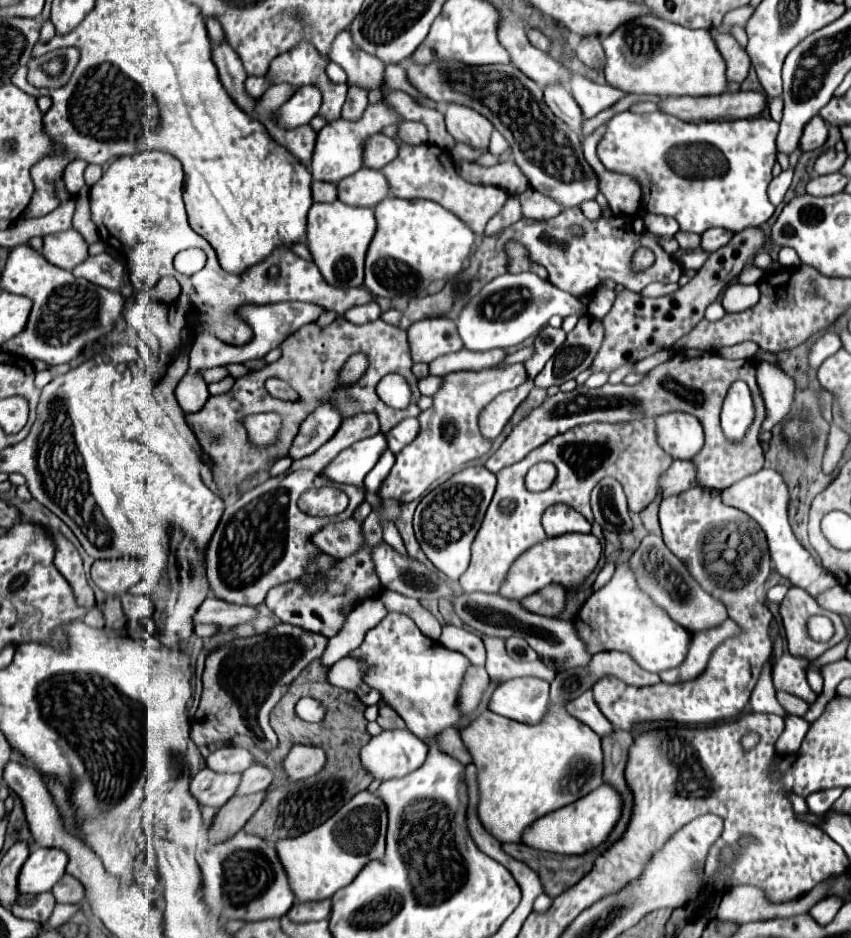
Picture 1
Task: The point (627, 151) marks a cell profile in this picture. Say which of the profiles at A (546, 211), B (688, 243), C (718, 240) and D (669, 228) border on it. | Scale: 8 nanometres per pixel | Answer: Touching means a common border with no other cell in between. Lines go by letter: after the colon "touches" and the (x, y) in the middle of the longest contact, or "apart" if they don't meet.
A: apart
B: touches (689, 231)
C: touches (718, 227)
D: touches (664, 215)

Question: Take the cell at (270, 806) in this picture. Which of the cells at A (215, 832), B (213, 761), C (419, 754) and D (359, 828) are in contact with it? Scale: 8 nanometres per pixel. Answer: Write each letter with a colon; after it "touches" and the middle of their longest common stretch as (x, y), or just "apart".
A: touches (254, 811)
B: touches (244, 748)
C: touches (360, 760)
D: touches (324, 821)

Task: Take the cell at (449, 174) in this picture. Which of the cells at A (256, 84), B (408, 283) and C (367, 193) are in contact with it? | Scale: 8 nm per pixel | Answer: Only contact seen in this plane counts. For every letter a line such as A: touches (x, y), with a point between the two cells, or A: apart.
A: apart
B: touches (440, 206)
C: touches (386, 181)

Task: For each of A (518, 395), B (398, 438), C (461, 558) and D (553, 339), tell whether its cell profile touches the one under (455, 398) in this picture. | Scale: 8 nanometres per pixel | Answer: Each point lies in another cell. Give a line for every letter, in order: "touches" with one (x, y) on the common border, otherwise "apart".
A: touches (487, 405)
B: touches (412, 439)
C: touches (445, 479)
D: touches (525, 370)

